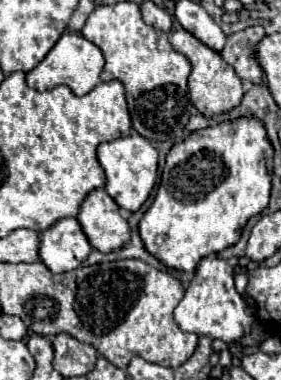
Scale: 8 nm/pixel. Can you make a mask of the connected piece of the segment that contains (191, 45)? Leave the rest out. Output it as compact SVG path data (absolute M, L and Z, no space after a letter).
M176 29L170 33L170 43L176 51L184 53L190 63L192 63L192 73L188 77L188 91L190 91L190 99L194 103L194 107L206 115L206 117L214 117L218 113L230 111L232 107L236 107L244 95L242 89L242 79L238 79L238 75L234 75L234 67L230 67L222 55L210 47L206 47L202 41L198 41L192 33L188 33L186 29Z

